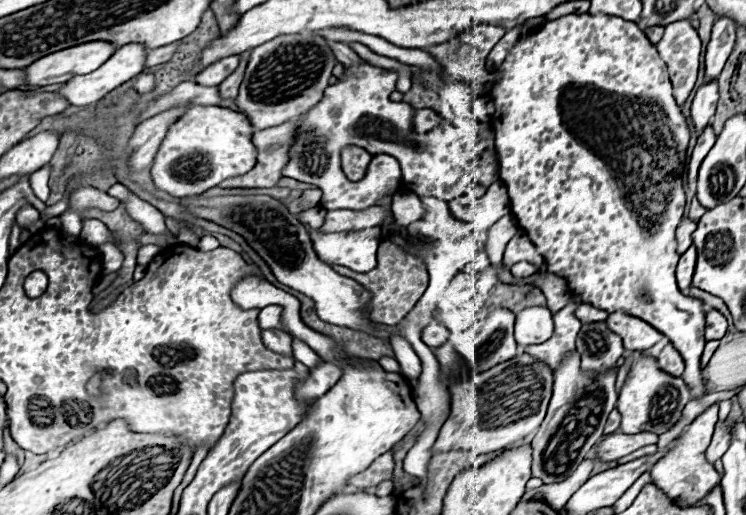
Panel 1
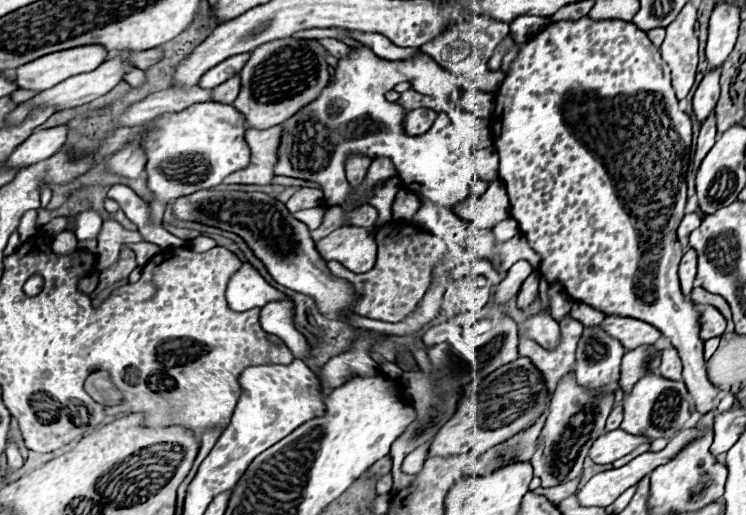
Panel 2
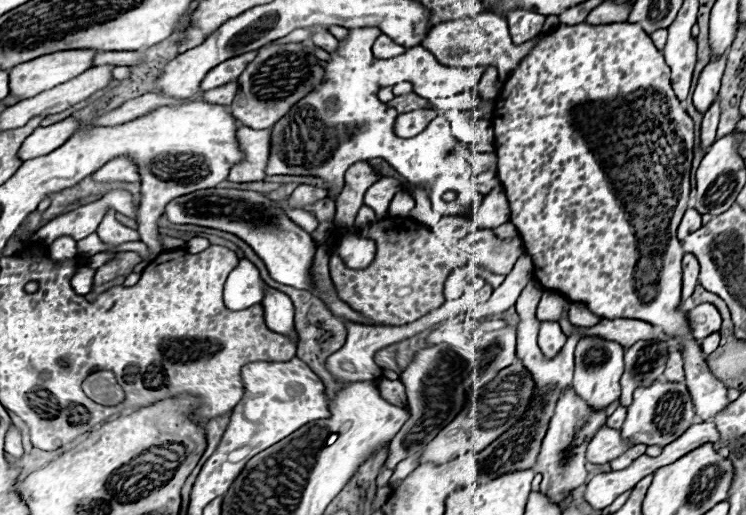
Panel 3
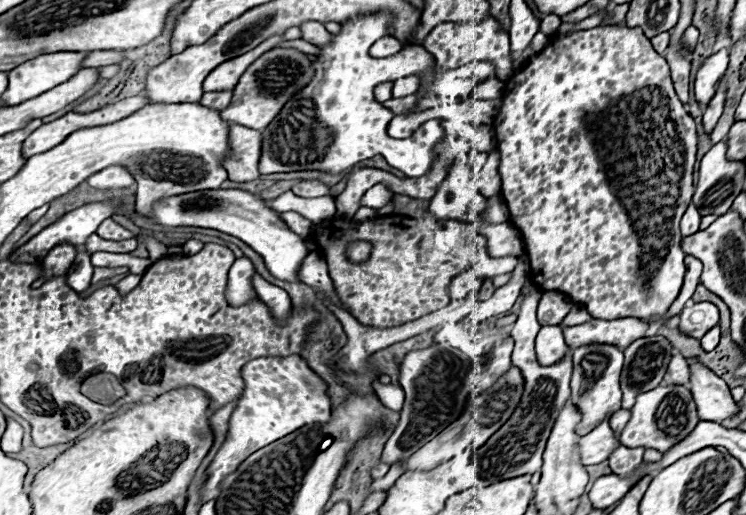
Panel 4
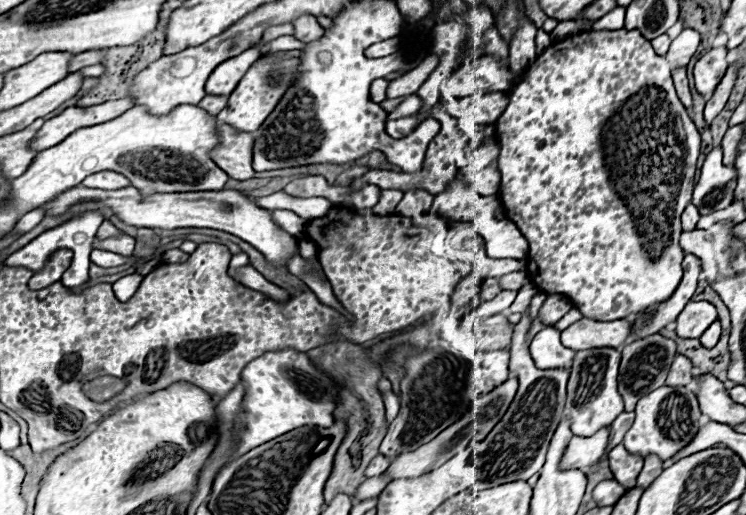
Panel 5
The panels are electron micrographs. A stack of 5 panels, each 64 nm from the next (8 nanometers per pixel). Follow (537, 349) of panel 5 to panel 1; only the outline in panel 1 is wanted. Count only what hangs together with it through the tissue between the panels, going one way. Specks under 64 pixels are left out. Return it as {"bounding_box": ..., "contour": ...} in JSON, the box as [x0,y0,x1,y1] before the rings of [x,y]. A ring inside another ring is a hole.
{"bounding_box":[516,306,552,346],"contour":[[[530,306],[516,314],[516,342],[518,346],[542,344],[552,336],[552,312],[546,306]]]}

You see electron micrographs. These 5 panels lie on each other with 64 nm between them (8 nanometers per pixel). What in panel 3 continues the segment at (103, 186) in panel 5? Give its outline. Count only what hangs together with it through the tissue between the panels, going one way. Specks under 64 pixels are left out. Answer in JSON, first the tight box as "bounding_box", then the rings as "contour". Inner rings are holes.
{"bounding_box":[92,156,140,182],"contour":[[[120,156],[98,168],[92,178],[98,182],[138,182],[140,174],[134,160],[130,160],[128,156]]]}

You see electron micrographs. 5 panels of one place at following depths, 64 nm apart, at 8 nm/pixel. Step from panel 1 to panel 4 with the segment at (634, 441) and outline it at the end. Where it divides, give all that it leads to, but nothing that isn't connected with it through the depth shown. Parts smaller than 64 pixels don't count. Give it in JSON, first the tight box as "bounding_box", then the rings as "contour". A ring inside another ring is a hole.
{"bounding_box":[580,419,620,466],"contour":[[[608,419],[604,420],[600,426],[596,426],[590,434],[586,434],[580,440],[580,458],[584,466],[590,464],[600,464],[608,460],[608,456],[620,446],[616,434],[608,426]]]}

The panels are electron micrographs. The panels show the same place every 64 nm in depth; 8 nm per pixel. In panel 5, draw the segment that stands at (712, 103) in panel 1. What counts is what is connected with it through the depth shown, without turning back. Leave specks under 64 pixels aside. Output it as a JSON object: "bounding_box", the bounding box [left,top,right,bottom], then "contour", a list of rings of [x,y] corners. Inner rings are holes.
{"bounding_box":[694,48,728,94],"contour":[[[712,48],[708,54],[704,54],[696,62],[694,82],[696,82],[696,90],[700,94],[710,94],[716,90],[716,84],[720,84],[724,72],[728,68],[726,54],[728,54],[726,48]]]}

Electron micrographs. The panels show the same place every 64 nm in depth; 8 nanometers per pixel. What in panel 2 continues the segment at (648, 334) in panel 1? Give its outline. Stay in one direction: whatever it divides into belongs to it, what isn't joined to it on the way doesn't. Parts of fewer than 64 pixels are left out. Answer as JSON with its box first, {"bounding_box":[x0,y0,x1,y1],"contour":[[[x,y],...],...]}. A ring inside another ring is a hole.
{"bounding_box":[600,316,662,350],"contour":[[[606,316],[600,326],[610,336],[620,340],[626,350],[632,350],[638,346],[650,346],[662,336],[654,326],[628,316]]]}

